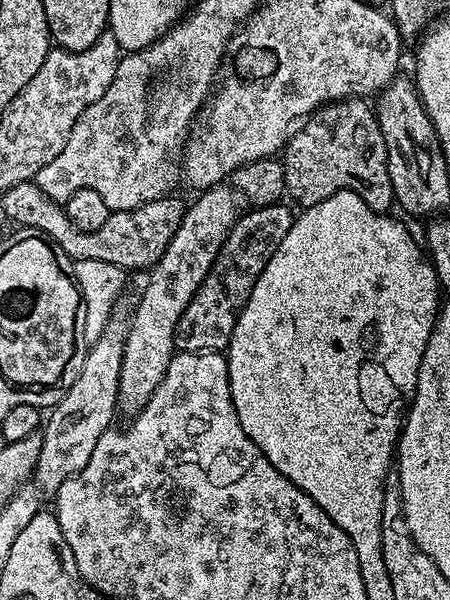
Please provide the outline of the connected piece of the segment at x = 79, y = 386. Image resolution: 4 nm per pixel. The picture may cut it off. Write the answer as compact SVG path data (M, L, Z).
M114 316L106 324L102 336L91 343L88 354L84 357L82 372L78 372L78 380L70 384L66 396L51 407L49 416L42 426L44 439L42 452L38 456L34 485L41 495L55 495L56 490L66 484L82 468L86 468L90 456L94 456L94 448L98 440L113 425L112 417L118 414L120 389L118 376L122 376L122 354L128 336L127 317Z

